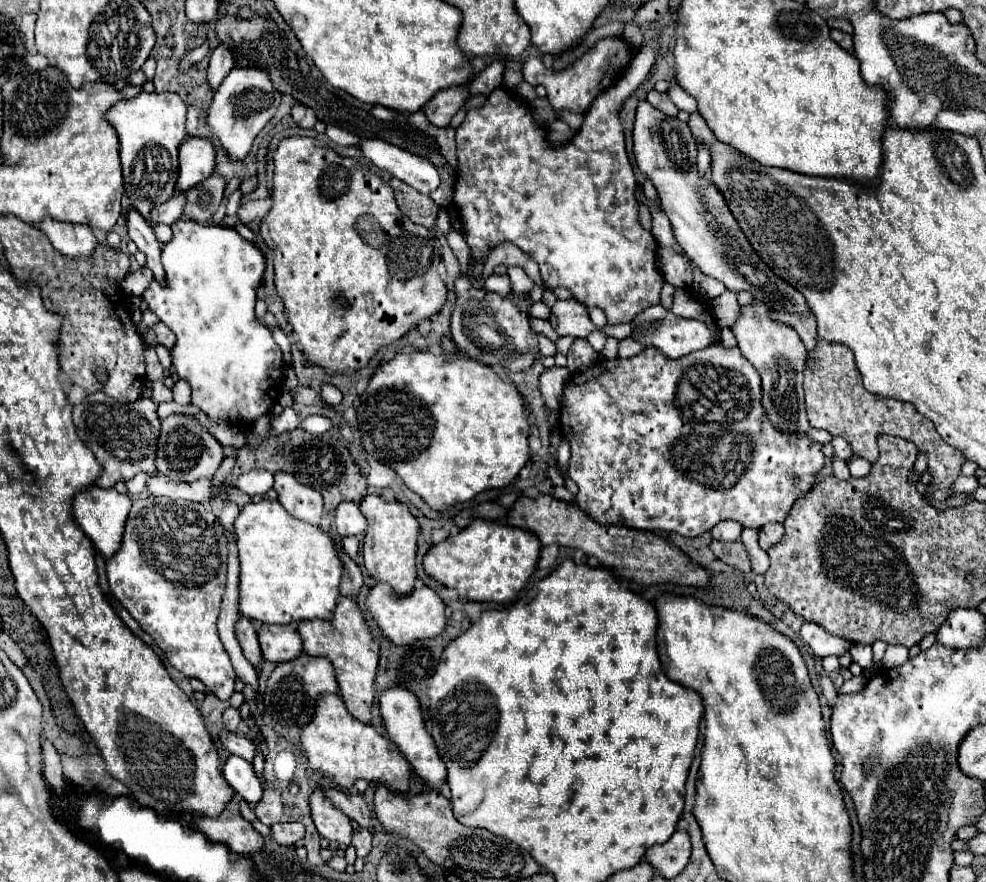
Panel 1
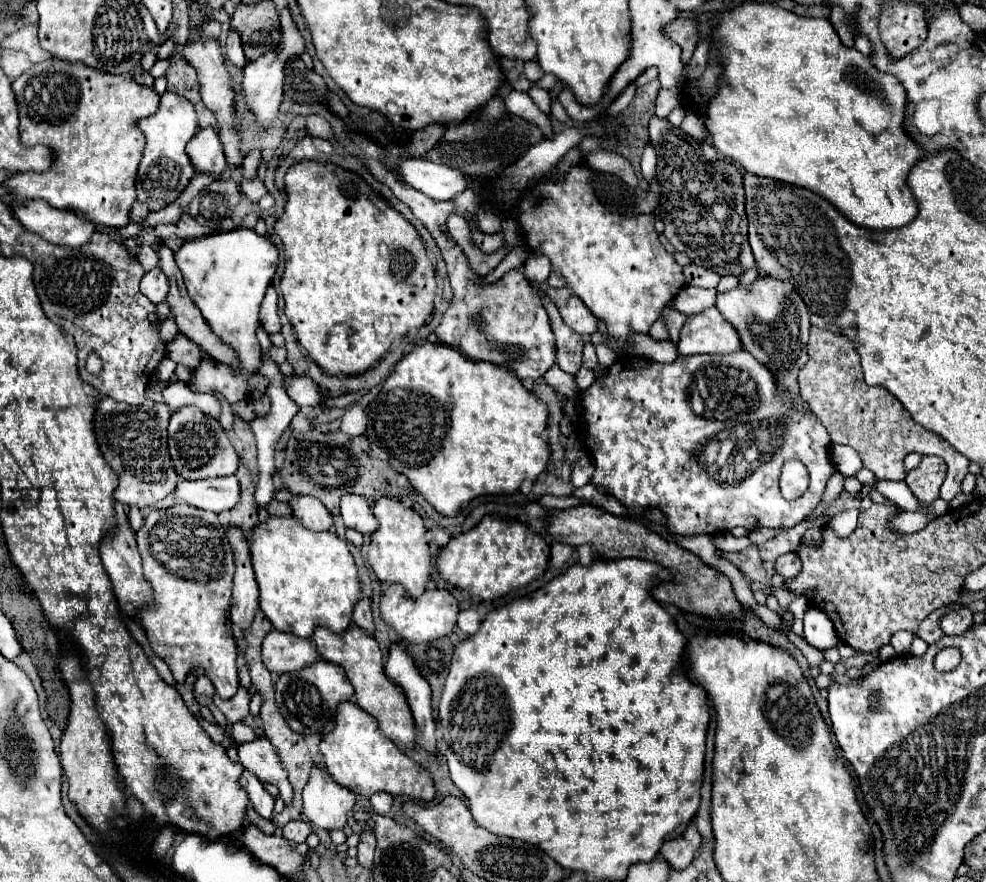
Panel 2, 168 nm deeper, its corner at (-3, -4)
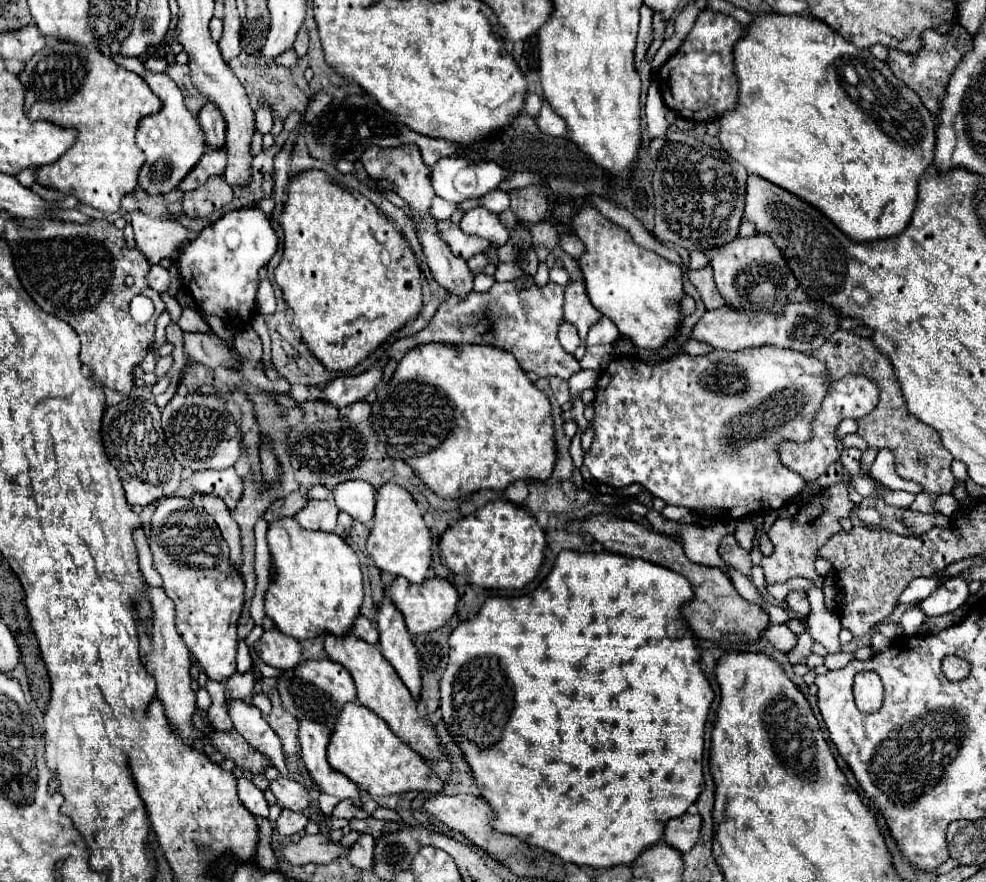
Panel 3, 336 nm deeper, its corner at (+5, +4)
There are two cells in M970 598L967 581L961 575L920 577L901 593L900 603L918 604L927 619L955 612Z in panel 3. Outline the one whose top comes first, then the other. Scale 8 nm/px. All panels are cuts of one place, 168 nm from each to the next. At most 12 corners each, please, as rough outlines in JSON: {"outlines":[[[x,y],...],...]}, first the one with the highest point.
{"outlines":[[[952,576],[918,603],[927,619],[955,612],[970,598],[967,581]],[[920,577],[901,593],[900,603],[918,604],[948,577]]]}

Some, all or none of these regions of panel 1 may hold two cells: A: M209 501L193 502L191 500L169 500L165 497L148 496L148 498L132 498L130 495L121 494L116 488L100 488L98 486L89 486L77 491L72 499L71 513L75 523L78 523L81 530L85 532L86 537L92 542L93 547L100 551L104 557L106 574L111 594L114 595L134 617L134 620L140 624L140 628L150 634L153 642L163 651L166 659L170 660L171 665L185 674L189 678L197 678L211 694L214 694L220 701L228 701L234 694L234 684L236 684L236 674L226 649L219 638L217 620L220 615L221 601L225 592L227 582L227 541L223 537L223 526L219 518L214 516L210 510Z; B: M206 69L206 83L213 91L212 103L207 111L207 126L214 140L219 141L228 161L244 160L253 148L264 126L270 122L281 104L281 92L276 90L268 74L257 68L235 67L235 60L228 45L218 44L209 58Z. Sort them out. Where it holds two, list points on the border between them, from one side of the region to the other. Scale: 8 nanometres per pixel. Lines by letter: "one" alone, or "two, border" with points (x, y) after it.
A: two, border (133, 498), (122, 527), (118, 546), (104, 560)
B: two, border (234, 66), (223, 79), (213, 91)

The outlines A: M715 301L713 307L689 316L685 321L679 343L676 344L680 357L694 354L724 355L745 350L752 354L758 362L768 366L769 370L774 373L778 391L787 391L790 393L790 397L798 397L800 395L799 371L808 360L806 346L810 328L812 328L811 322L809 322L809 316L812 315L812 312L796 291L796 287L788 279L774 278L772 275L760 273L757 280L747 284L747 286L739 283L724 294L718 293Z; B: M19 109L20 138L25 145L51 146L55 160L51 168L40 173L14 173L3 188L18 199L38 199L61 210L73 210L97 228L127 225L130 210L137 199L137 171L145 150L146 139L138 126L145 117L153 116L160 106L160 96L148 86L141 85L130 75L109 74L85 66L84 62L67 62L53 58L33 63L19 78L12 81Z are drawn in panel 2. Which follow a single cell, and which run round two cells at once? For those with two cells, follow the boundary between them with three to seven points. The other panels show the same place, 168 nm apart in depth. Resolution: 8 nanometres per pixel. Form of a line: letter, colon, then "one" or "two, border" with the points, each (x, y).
A: two, border (714, 306), (736, 330), (740, 337), (742, 349)
B: one

